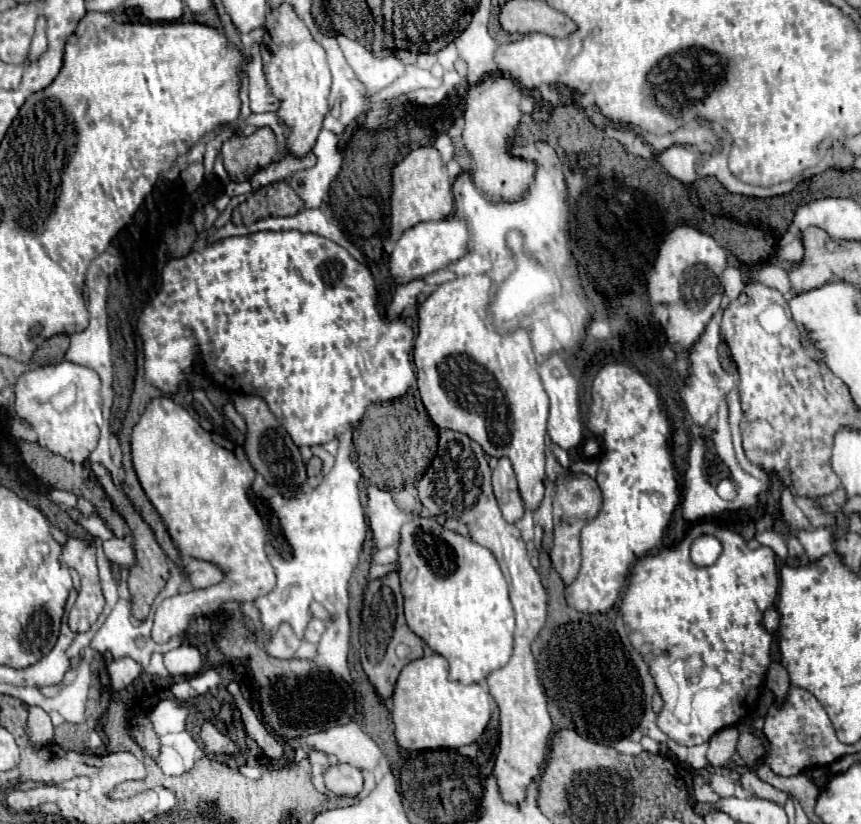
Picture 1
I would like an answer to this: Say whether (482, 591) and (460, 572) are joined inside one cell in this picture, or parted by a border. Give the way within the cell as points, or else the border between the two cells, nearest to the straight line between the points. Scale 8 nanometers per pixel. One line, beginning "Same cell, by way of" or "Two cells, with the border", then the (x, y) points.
Same cell, by way of (473, 574)

